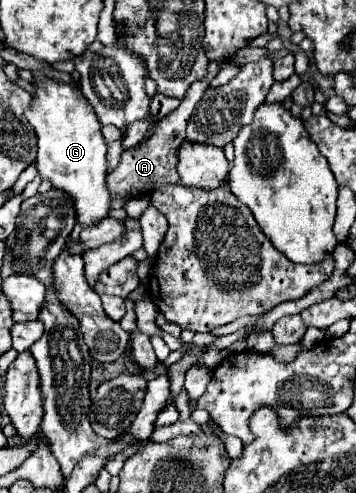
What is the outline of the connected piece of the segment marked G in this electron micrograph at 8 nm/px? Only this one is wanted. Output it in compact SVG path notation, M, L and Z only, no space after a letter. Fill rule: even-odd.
M34 79L34 93L32 103L26 111L26 119L36 131L38 137L38 157L36 167L42 179L48 179L56 189L66 191L74 199L74 207L78 213L78 223L82 227L92 227L100 219L110 213L110 193L106 189L106 141L102 137L102 125L96 119L90 103L82 97L80 89L70 83L56 81L56 79Z

